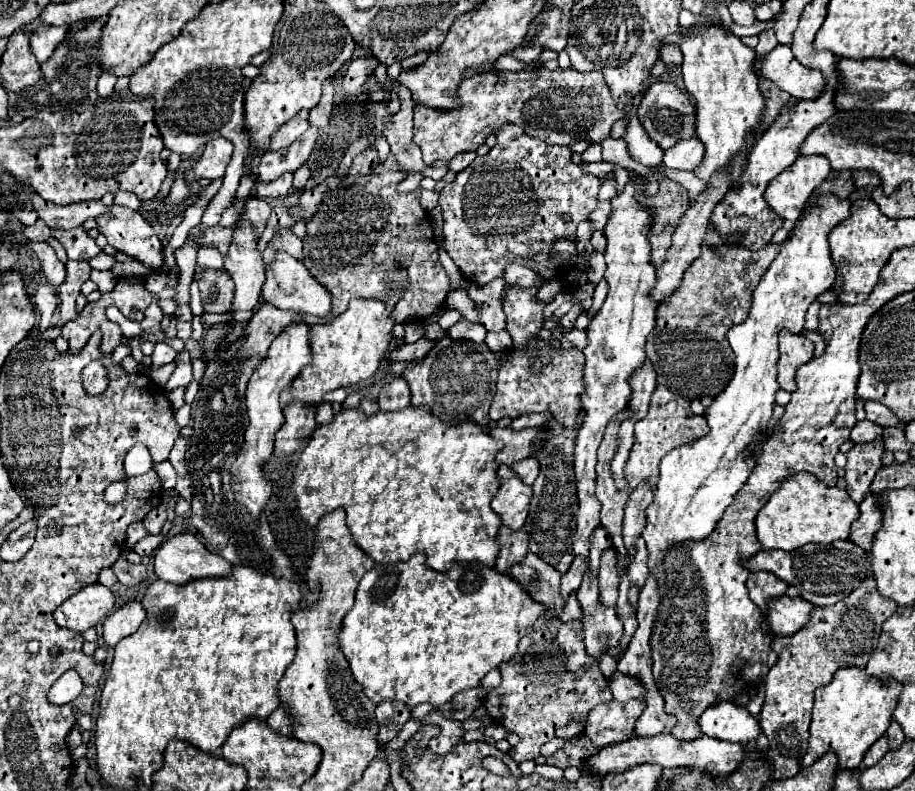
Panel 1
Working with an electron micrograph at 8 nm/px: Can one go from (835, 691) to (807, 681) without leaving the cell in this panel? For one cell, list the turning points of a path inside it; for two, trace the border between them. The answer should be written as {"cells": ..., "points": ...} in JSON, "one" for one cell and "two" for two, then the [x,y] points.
{"cells":"two","points":[[799,763],[799,759],[805,756],[808,749],[815,691],[819,687],[824,687],[831,683],[839,669],[845,667],[864,669]]}

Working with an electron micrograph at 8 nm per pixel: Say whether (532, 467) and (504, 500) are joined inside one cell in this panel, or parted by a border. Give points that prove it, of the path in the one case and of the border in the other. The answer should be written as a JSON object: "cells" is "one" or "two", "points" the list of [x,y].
{"cells":"two","points":[[510,466],[513,473],[523,483],[532,486]]}

